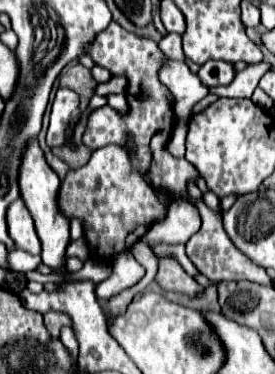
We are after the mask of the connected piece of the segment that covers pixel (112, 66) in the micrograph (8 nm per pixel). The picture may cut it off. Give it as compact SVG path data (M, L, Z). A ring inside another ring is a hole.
M111 21L109 27L101 31L93 43L89 43L87 55L95 61L95 65L105 67L111 75L121 75L127 79L127 113L119 113L109 105L95 109L87 119L83 145L95 151L117 143L127 151L133 167L153 187L153 191L167 193L171 197L181 197L187 193L187 183L195 183L199 175L185 157L173 157L167 151L167 141L175 127L175 111L173 101L169 99L169 89L159 81L159 71L167 63L167 57L159 45L153 39L129 33L117 21ZM133 87L137 89L137 95L133 95ZM129 141L133 143L133 151L127 147Z

